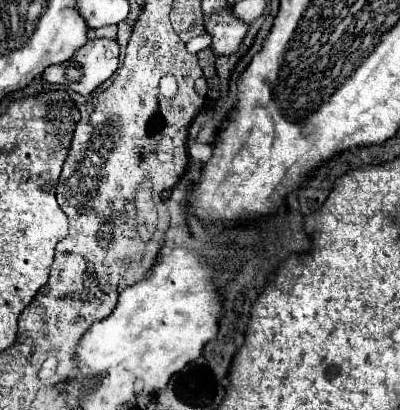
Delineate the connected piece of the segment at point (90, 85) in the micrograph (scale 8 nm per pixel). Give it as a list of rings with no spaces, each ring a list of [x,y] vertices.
[[[95,38],[81,46],[75,56],[63,64],[49,66],[43,72],[47,84],[61,84],[77,94],[91,94],[117,70],[119,44],[117,40]]]

